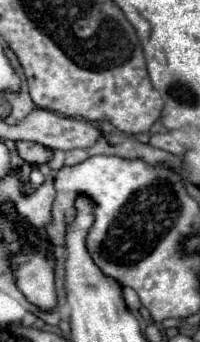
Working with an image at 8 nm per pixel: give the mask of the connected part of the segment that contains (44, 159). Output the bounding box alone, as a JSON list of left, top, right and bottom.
[16,142,52,164]

